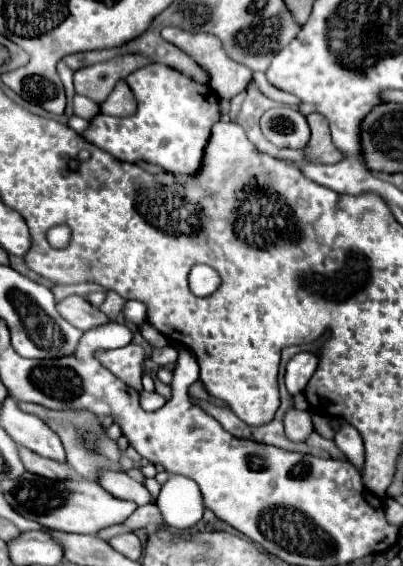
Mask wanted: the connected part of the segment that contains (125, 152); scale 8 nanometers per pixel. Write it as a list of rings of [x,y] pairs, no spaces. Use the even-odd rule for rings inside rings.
[[[159,63],[137,69],[125,81],[127,81],[127,85],[131,87],[131,91],[137,99],[135,115],[131,115],[131,117],[111,117],[111,115],[99,113],[89,121],[89,127],[83,131],[83,137],[89,143],[93,143],[95,147],[111,153],[119,161],[127,161],[127,163],[147,161],[147,163],[159,165],[163,171],[169,171],[173,175],[199,173],[199,167],[203,165],[203,149],[207,147],[211,127],[221,117],[219,115],[219,97],[215,95],[215,91],[209,85],[197,83],[197,81],[189,79],[187,75],[183,75],[175,69],[167,69],[165,65],[159,65]],[[209,95],[215,95],[215,99],[217,99],[217,105],[215,105],[215,109],[211,109],[211,113],[209,113]]]

